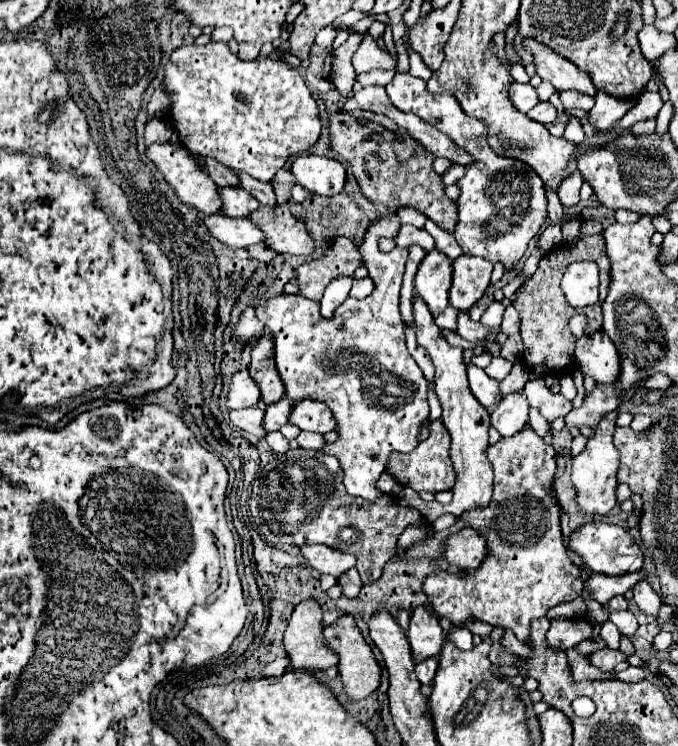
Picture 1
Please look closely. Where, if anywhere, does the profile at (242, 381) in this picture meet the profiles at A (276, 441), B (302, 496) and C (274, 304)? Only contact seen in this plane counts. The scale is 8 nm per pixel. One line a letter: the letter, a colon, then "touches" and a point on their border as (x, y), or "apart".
A: apart
B: apart
C: apart

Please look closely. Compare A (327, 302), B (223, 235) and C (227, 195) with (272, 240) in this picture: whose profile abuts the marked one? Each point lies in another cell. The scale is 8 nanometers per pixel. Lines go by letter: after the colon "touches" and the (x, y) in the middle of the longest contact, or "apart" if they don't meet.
A: apart
B: touches (257, 227)
C: touches (253, 211)

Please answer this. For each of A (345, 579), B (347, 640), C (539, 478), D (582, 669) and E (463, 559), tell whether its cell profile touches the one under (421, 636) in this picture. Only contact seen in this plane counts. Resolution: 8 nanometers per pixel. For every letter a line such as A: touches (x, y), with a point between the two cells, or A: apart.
A: apart
B: apart
C: touches (429, 612)
D: apart
E: apart

